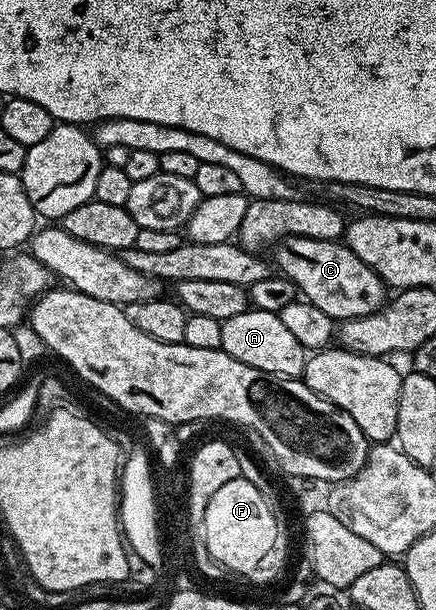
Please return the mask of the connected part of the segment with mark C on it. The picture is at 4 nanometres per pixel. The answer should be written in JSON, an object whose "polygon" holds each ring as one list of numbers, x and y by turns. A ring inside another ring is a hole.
{"polygon":[[282,237,273,246,272,252,274,252,272,261,277,272,283,277,290,278,290,282,298,288,299,294,316,307,320,307,320,311,324,311,324,315,328,315,335,323,372,315,382,308,387,300,388,286,378,278,376,271,372,271,372,267,368,267,368,263,364,263,364,259,357,257,341,240]]}

